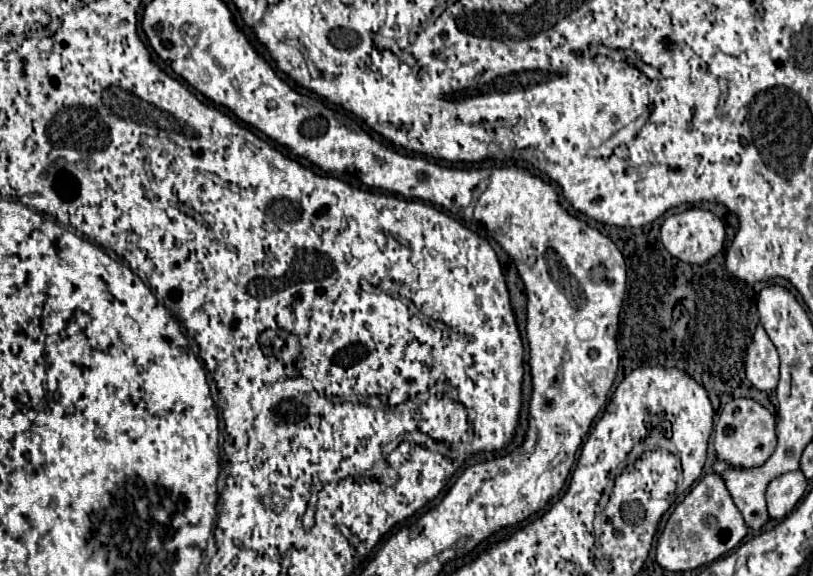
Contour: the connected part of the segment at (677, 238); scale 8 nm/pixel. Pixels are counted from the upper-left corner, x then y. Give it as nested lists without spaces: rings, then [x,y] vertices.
[[[693,207],[693,209],[687,209],[683,213],[675,213],[665,219],[665,223],[661,227],[661,241],[673,257],[677,257],[685,263],[699,263],[701,265],[721,251],[723,241],[725,241],[725,227],[723,227],[721,219],[717,215],[713,215],[711,211],[703,211],[699,207]]]

